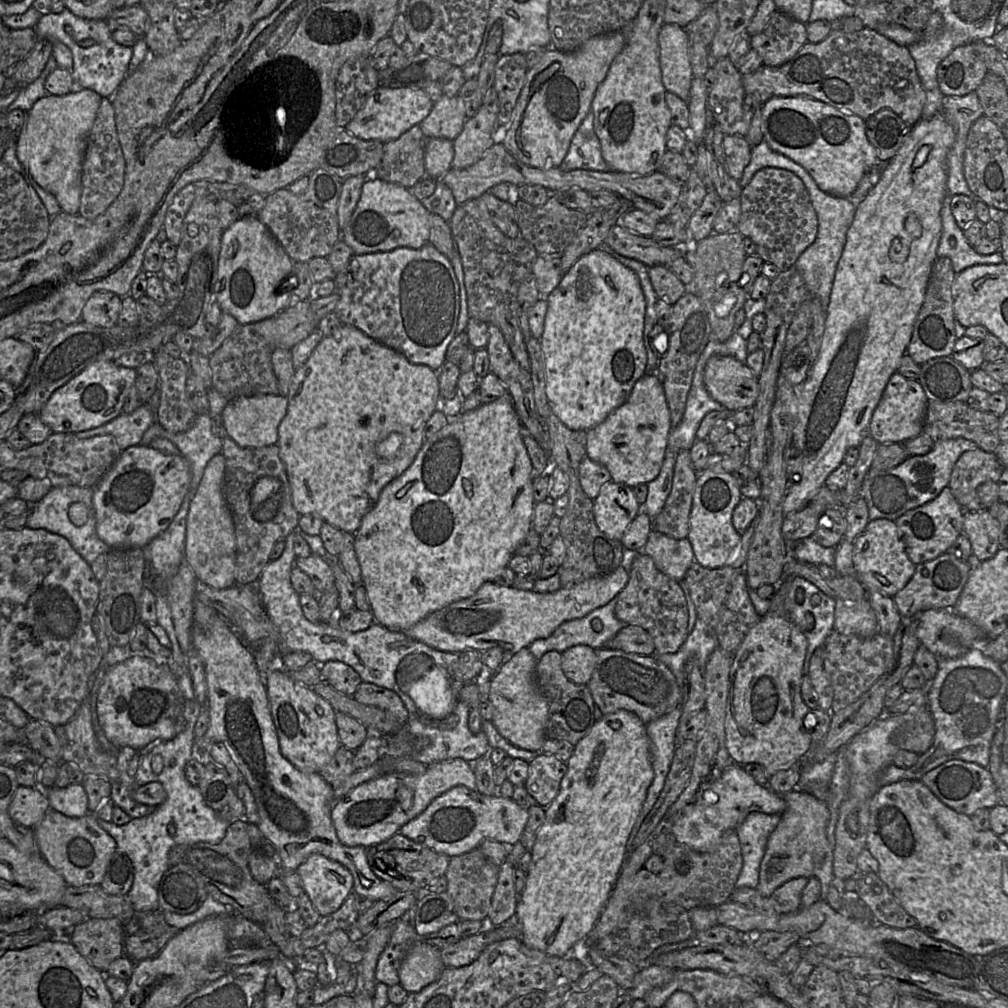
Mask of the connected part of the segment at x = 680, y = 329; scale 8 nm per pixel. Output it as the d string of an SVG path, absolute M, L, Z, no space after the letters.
M686 291L672 305L672 313L663 327L668 335L668 349L659 360L657 375L665 391L673 429L682 420L696 363L708 342L713 339L713 333L706 307L692 291Z

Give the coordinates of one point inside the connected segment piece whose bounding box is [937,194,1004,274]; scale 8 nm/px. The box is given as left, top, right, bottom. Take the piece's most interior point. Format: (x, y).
(953, 244)

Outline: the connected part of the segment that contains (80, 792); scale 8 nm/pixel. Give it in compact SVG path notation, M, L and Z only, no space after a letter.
M71 784L66 787L47 788L46 796L49 807L68 817L82 817L88 811L88 800L82 784Z

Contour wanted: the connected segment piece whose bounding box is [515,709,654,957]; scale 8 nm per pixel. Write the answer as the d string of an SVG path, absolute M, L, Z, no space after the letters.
M623 709L603 715L600 720L594 722L590 731L574 745L572 755L565 764L567 769L561 779L559 791L544 810L544 822L536 833L536 840L530 852L531 863L526 873L525 887L521 894L518 895L515 913L515 917L520 925L521 942L528 948L557 957L569 956L570 952L578 943L590 935L627 859L627 840L641 811L647 789L654 776L650 762L650 740L647 734L646 724L635 713Z

